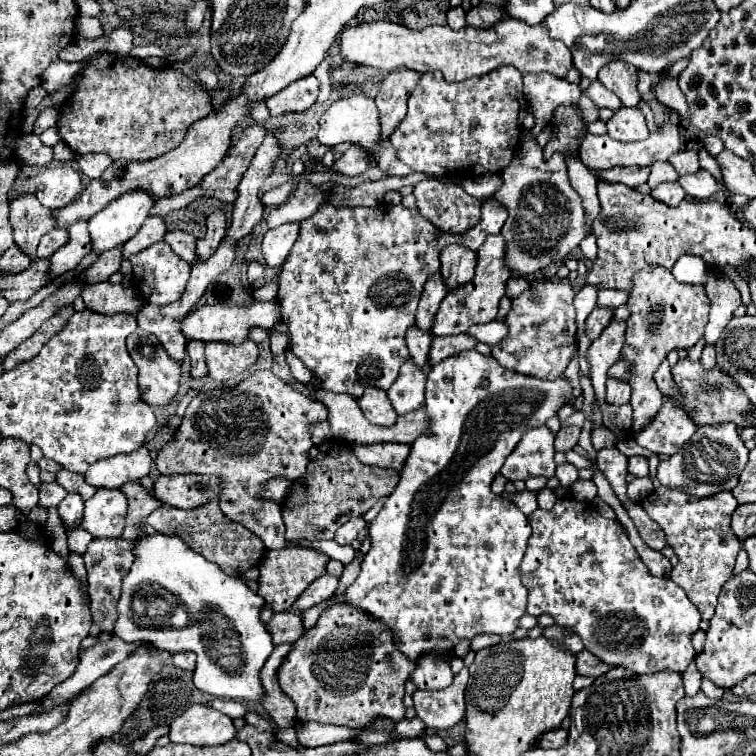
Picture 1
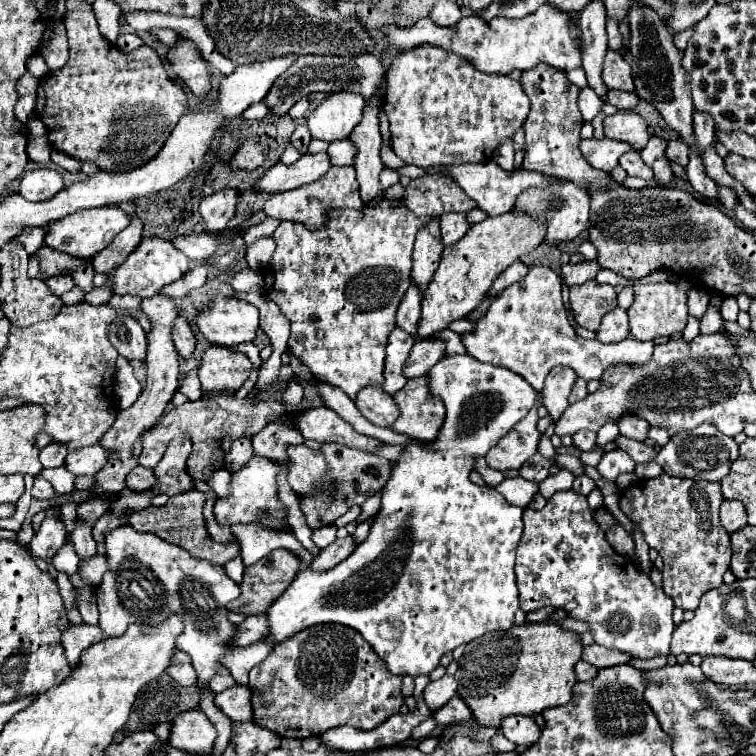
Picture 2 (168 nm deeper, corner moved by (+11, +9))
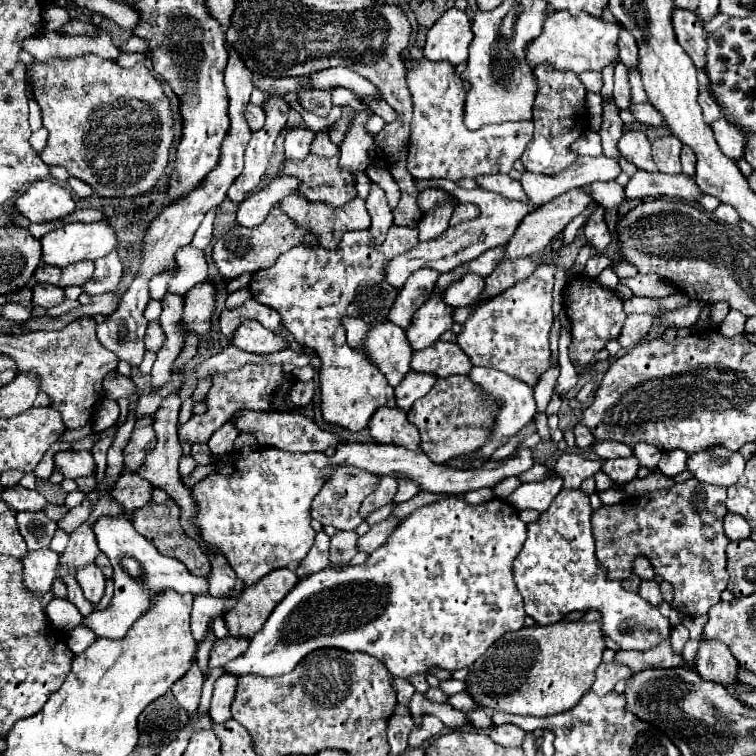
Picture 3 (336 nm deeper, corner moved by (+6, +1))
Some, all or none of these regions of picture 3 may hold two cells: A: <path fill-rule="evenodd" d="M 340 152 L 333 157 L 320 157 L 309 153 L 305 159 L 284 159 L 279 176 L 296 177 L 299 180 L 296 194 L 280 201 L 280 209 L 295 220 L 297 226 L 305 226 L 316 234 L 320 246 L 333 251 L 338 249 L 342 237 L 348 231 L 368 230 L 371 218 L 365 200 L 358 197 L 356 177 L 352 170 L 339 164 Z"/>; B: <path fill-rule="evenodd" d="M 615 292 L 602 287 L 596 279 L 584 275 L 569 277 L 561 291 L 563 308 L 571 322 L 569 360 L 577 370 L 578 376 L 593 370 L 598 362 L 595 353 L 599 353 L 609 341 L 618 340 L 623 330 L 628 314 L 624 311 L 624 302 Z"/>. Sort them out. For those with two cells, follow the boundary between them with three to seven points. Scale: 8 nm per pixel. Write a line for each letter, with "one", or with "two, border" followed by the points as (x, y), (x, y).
A: two, border (296, 194), (310, 201), (324, 202), (331, 207), (343, 205), (357, 197)
B: one

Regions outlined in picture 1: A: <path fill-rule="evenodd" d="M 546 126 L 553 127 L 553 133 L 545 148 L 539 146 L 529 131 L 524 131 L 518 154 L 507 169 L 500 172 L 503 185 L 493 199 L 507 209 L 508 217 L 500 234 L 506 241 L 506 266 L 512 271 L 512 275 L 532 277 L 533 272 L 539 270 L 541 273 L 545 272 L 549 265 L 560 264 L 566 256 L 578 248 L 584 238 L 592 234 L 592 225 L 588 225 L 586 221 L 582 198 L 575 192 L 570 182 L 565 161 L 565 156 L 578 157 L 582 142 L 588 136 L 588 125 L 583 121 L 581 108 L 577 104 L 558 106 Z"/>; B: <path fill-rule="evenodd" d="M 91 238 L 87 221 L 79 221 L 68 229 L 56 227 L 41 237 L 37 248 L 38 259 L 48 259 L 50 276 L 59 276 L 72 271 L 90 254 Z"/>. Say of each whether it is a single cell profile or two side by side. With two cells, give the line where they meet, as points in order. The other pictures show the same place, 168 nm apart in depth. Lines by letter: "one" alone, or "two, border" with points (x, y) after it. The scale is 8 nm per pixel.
A: two, border (543, 148), (542, 156), (546, 159), (555, 152), (560, 152), (564, 156)
B: two, border (68, 229), (68, 239), (48, 259)

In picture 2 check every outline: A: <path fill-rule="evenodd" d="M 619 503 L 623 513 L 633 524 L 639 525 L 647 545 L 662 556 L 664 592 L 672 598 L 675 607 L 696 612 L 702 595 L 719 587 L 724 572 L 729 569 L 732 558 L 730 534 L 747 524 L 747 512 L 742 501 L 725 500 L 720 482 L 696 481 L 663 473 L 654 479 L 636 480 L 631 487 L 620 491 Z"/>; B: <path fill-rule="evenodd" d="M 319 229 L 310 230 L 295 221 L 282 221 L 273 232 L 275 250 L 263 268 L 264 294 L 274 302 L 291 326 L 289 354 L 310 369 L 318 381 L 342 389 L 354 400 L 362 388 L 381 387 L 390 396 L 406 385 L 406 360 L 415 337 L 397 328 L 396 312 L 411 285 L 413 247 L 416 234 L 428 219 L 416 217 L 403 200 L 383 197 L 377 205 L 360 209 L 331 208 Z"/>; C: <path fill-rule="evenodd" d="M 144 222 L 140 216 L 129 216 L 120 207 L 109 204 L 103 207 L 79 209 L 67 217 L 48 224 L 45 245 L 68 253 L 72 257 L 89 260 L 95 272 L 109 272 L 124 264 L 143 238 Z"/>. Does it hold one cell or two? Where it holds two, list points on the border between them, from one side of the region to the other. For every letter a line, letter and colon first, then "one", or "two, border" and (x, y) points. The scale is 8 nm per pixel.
A: two, border (725, 500), (719, 508), (719, 520), (721, 526), (729, 534)
B: two, border (397, 328), (387, 336), (382, 371), (384, 380), (381, 386)
C: two, border (131, 216), (127, 226), (90, 260)

